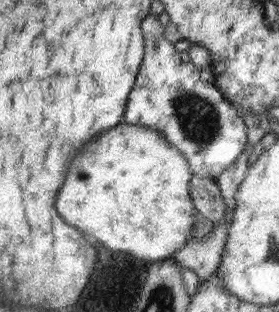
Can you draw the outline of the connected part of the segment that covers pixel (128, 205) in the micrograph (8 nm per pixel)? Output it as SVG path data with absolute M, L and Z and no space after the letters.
M123 121L77 152L55 209L65 223L109 251L123 251L146 262L167 260L192 237L197 215L189 195L192 175L185 156L162 133Z

